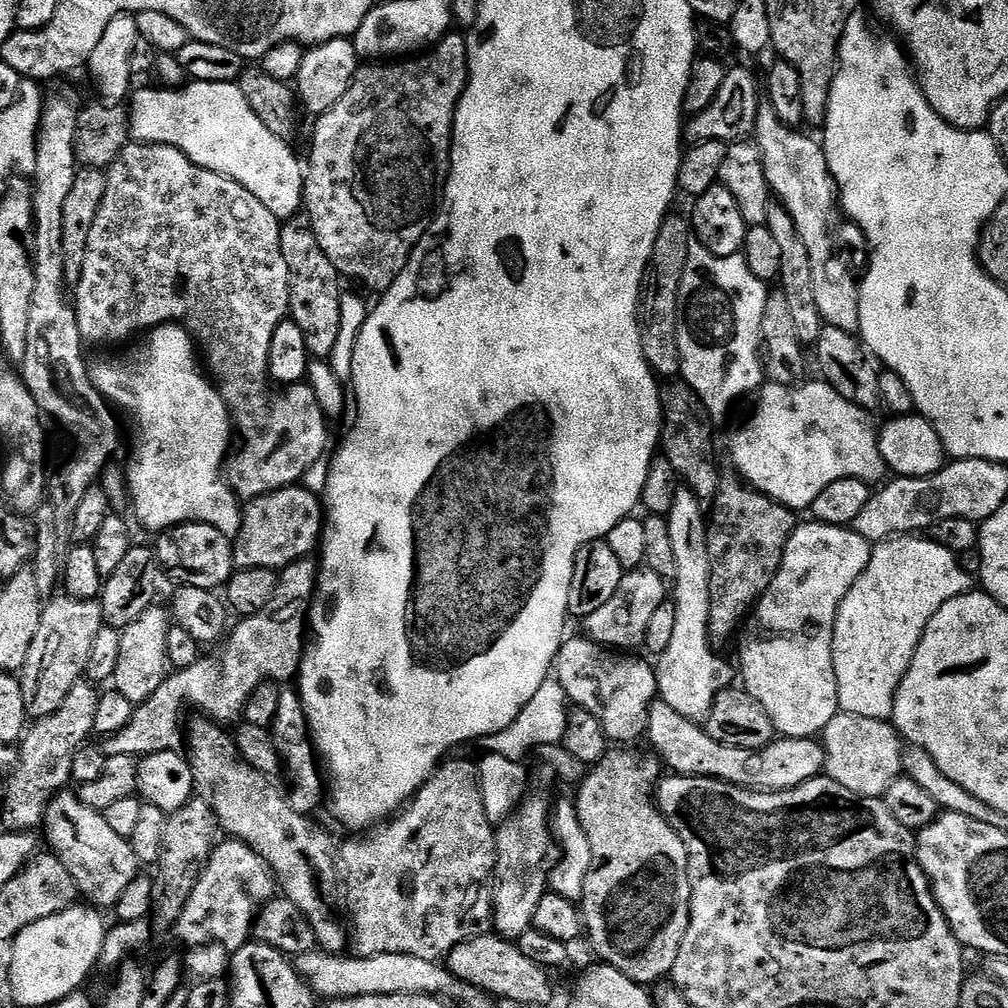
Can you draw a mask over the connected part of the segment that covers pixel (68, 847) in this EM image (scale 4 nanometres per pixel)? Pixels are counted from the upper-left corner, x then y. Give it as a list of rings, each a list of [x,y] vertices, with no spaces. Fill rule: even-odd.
[[[75,791],[57,792],[44,810],[42,836],[48,839],[51,855],[56,856],[70,870],[76,891],[89,905],[97,909],[115,909],[122,890],[136,880],[142,865],[134,854],[131,839],[117,832],[106,823],[103,812],[86,806]]]

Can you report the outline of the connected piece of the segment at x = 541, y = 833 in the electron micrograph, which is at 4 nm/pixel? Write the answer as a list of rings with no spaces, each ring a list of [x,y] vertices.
[[[531,796],[513,811],[507,823],[496,828],[496,864],[492,867],[492,927],[495,935],[513,942],[519,941],[520,936],[532,928],[534,910],[538,910],[538,902],[542,902],[545,892],[550,888],[550,864],[547,864],[547,860],[552,844],[554,848],[550,804],[548,808],[542,797]]]

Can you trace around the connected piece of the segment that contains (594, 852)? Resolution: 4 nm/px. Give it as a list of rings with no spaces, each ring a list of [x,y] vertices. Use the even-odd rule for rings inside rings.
[[[616,746],[604,755],[596,764],[587,769],[587,775],[575,789],[574,803],[578,822],[582,822],[582,830],[586,830],[586,838],[590,842],[590,866],[586,870],[584,883],[584,898],[582,901],[582,924],[586,929],[586,940],[592,943],[592,948],[597,952],[599,959],[609,964],[633,982],[643,986],[652,986],[671,973],[674,958],[678,954],[678,946],[682,946],[682,938],[686,934],[688,915],[690,914],[690,878],[688,877],[688,859],[686,850],[682,846],[682,838],[668,824],[668,819],[660,812],[654,803],[654,785],[661,779],[662,764],[659,759],[647,760],[637,749],[632,746]]]

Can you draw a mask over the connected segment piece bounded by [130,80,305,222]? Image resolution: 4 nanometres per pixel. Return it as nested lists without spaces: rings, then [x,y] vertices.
[[[195,82],[185,83],[183,87],[177,90],[175,87],[157,86],[158,88],[140,88],[137,87],[131,93],[130,101],[130,136],[133,141],[142,144],[169,144],[178,150],[182,150],[182,154],[186,154],[186,158],[190,158],[190,162],[194,162],[198,166],[202,166],[206,170],[214,170],[218,174],[222,174],[226,178],[230,178],[234,182],[238,182],[242,186],[246,186],[246,190],[250,190],[250,194],[254,194],[254,198],[258,198],[258,202],[262,202],[262,206],[266,206],[266,210],[270,210],[270,214],[274,214],[277,220],[283,222],[289,220],[291,216],[297,215],[301,211],[304,202],[304,174],[305,169],[302,167],[302,160],[292,153],[292,144],[287,140],[278,138],[271,130],[262,122],[262,118],[258,118],[258,114],[254,114],[254,110],[250,110],[250,106],[246,102],[246,98],[242,94],[239,83],[233,82],[223,84],[222,82]]]

